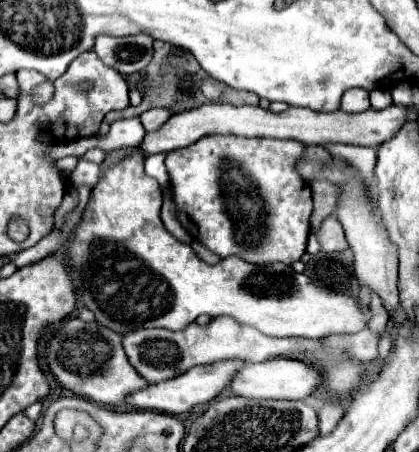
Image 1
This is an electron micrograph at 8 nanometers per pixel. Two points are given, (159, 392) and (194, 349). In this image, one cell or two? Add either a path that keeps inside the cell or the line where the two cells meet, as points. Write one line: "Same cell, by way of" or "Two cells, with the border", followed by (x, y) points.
Two cells, with the border (149, 384), (177, 377), (180, 373), (184, 373), (184, 371), (196, 365), (209, 365), (223, 360), (239, 360), (243, 362)

